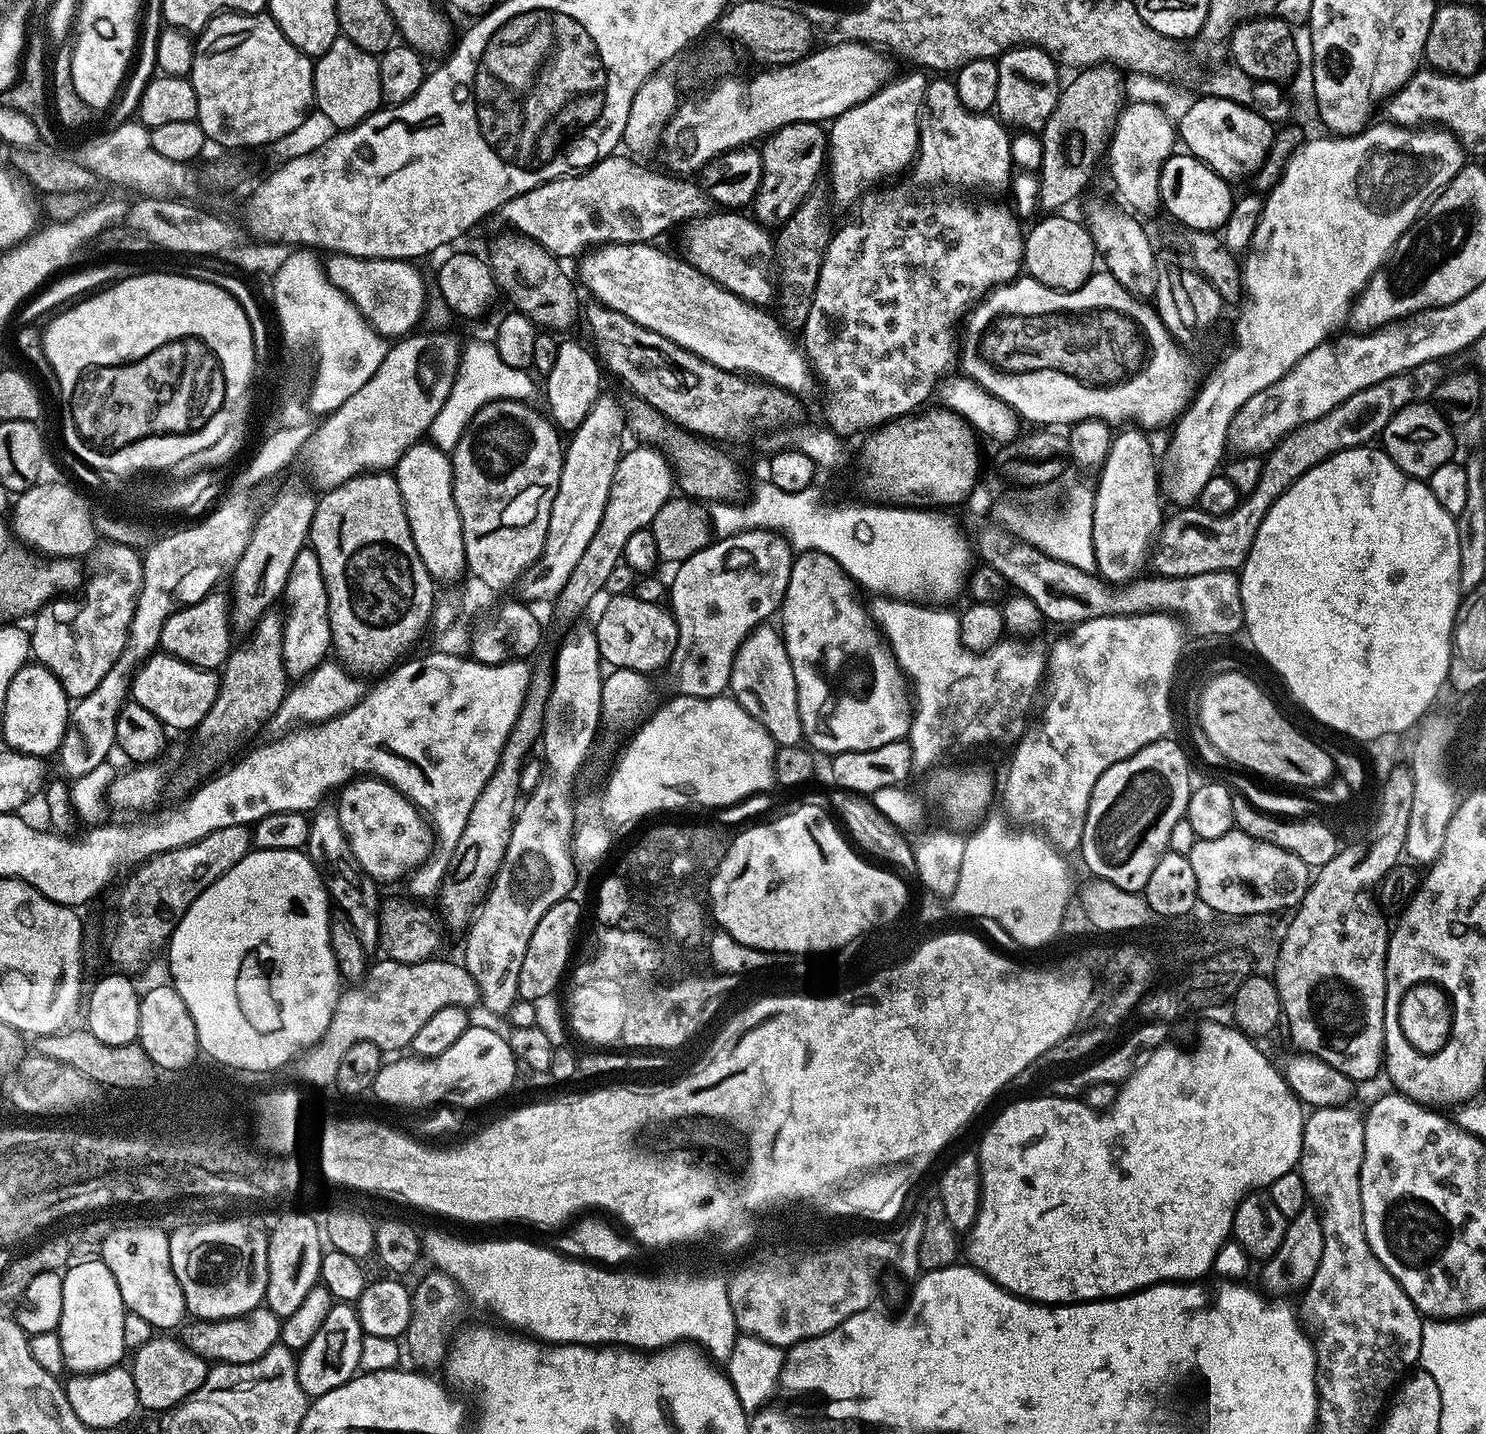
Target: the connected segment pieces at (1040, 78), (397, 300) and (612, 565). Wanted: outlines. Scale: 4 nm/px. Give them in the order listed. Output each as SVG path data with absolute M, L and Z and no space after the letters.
M1033 46L1012 47L999 57L997 63L998 88L994 112L1009 129L1035 134L1044 131L1046 122L1056 105L1056 100L1060 97L1062 87L1062 80L1051 76L1046 69L1040 68L1044 64L1044 59L1046 59L1044 49Z
M332 254L327 257L326 271L334 286L345 292L354 306L368 319L372 329L385 338L403 338L426 312L424 280L415 263L406 260L383 260L382 258L358 258Z
M652 446L636 447L640 448L629 447L621 455L614 470L614 478L610 482L610 494L606 510L602 514L602 522L598 530L594 530L594 538L590 538L590 546L586 546L578 566L574 566L566 586L562 586L562 590L556 595L556 624L560 628L570 627L591 606L592 599L607 586L612 571L621 567L627 539L635 531L647 529L658 510L674 496L674 473L668 457Z

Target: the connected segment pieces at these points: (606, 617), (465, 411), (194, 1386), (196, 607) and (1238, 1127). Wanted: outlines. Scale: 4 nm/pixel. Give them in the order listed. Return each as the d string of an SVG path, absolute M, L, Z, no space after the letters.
M635 594L628 596L616 596L600 612L600 617L594 625L600 659L605 665L626 670L636 670L642 673L652 674L655 668L663 669L669 663L675 652L675 644L678 642L678 626L675 618L667 607L660 604L642 602Z
M476 340L473 344L465 343L460 354L460 365L456 371L456 381L442 406L438 410L438 418L434 418L430 429L431 443L441 448L443 452L451 454L458 438L466 430L468 423L478 414L482 406L495 400L522 400L531 401L536 392L536 384L528 377L529 373L523 368L506 366L498 354L495 343Z
M160 1334L146 1342L134 1352L130 1363L139 1407L144 1410L149 1408L155 1414L163 1414L188 1397L196 1395L204 1388L210 1371L209 1361L194 1354L179 1339L171 1340L168 1336L171 1335Z
M213 590L200 601L186 605L170 614L162 628L159 647L179 660L185 660L195 668L216 670L227 661L234 636L230 631L230 600L220 590Z
M1215 1022L1216 1024L1208 1024L1202 1028L1200 1032L1200 1052L1194 1054L1186 1054L1183 1047L1168 1048L1169 1046L1161 1046L1151 1053L1145 1059L1144 1065L1141 1063L1135 1069L1128 1079L1119 1085L1119 1092L1116 1100L1111 1108L1107 1111L1096 1111L1088 1108L1083 1099L1069 1098L1066 1096L1053 1096L1045 1094L1045 1096L1032 1096L1029 1100L1016 1100L1013 1104L1008 1104L996 1117L992 1120L992 1128L988 1128L984 1132L984 1137L980 1140L980 1148L978 1147L978 1155L980 1157L980 1209L976 1215L976 1220L972 1223L970 1231L967 1233L968 1239L968 1257L967 1263L971 1267L976 1268L982 1274L986 1274L998 1286L1002 1286L1008 1292L1021 1296L1023 1300L1030 1300L1033 1304L1083 1304L1090 1300L1111 1300L1114 1296L1129 1296L1132 1292L1139 1292L1142 1288L1149 1288L1151 1284L1166 1284L1169 1282L1196 1282L1201 1278L1207 1277L1212 1272L1212 1263L1214 1262L1214 1254L1218 1254L1218 1250L1222 1250L1224 1244L1229 1243L1232 1236L1232 1223L1234 1222L1235 1212L1253 1191L1271 1189L1272 1183L1278 1178L1282 1178L1282 1174L1293 1171L1300 1163L1300 1155L1302 1154L1302 1138L1304 1137L1303 1128L1306 1119L1305 1105L1301 1104L1298 1097L1292 1092L1292 1088L1288 1085L1288 1081L1284 1078L1284 1073L1278 1067L1268 1061L1268 1056L1259 1048L1255 1039L1249 1038L1240 1031L1239 1028L1228 1022Z

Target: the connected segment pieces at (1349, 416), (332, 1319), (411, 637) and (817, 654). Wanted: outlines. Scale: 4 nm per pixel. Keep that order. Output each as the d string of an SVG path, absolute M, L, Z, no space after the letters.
M1438 360L1422 362L1422 366L1414 366L1411 372L1394 374L1374 386L1366 386L1366 390L1358 390L1334 410L1325 412L1316 420L1306 422L1301 428L1293 428L1287 436L1284 436L1272 447L1271 452L1263 457L1264 465L1262 466L1262 474L1258 478L1258 486L1253 492L1247 493L1236 508L1230 510L1230 514L1211 516L1200 511L1199 507L1196 506L1184 506L1173 511L1176 513L1169 520L1167 517L1161 523L1159 533L1155 537L1154 548L1157 548L1157 552L1154 553L1155 551L1153 551L1150 556L1150 564L1156 567L1153 569L1162 576L1186 578L1194 574L1236 572L1243 568L1244 560L1248 557L1248 551L1254 542L1254 534L1258 534L1258 526L1262 526L1262 518L1266 518L1272 503L1298 478L1302 478L1302 474L1306 474L1306 470L1318 466L1327 456L1333 456L1335 452L1341 452L1347 448L1359 448L1375 441L1372 439L1375 436L1377 439L1383 433L1384 427L1388 425L1390 418L1394 418L1394 414L1398 414L1398 410L1402 410L1408 404L1431 401L1435 397L1436 387L1439 386L1442 379L1440 367L1442 364Z
M333 1303L318 1334L314 1334L314 1338L310 1338L310 1342L298 1354L296 1377L308 1397L326 1394L357 1375L364 1336L364 1328L360 1325L360 1316L355 1307L351 1303Z
M387 471L369 472L355 476L337 488L327 489L317 499L308 538L326 586L335 659L349 673L360 678L376 678L395 668L413 651L411 648L423 634L428 619L433 619L434 605L437 603L437 585L426 566L422 566L422 558L418 558L395 475Z
M801 551L799 555L792 561L792 569L790 570L789 585L786 588L784 602L780 605L778 611L778 619L784 623L782 627L782 635L784 637L784 645L790 654L790 666L794 666L794 682L798 690L798 718L802 718L802 730L804 731L804 740L817 753L828 752L827 754L835 754L837 752L857 752L858 750L878 750L878 746L886 746L886 742L898 742L907 737L908 731L912 729L912 714L914 711L914 700L910 695L910 681L901 670L896 656L889 648L887 639L882 635L877 623L872 618L872 613L856 597L858 593L858 585L846 570L842 570L842 566L838 566L838 562L828 557L822 552Z

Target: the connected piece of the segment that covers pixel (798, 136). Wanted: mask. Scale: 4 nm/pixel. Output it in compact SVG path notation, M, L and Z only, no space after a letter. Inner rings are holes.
M798 122L797 124L788 124L784 128L779 128L777 132L771 133L763 141L763 144L764 148L759 149L760 161L762 162L762 178L756 191L756 198L750 205L750 212L756 223L763 224L769 230L776 230L791 218L800 204L812 195L817 187L815 186L816 179L819 178L820 171L823 168L825 171L826 168L828 138L825 129L819 123Z

